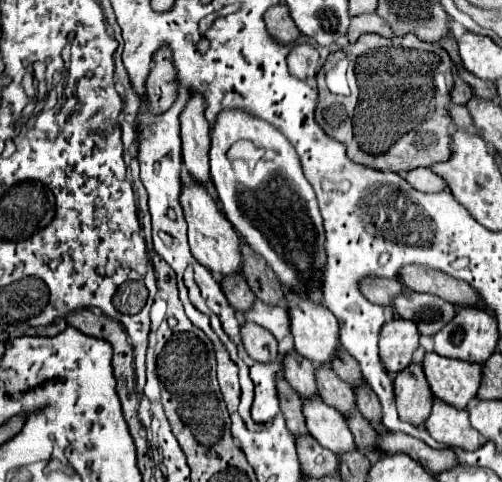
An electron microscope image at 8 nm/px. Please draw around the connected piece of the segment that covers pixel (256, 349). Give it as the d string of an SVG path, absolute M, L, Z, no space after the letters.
M246 323L242 329L242 343L246 347L246 353L258 361L258 363L274 363L278 361L278 341L274 335L254 323Z

